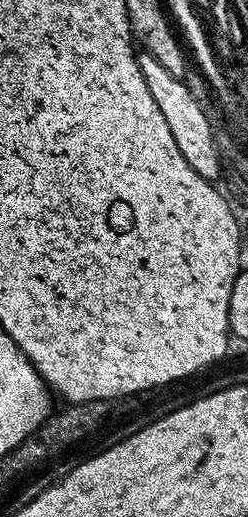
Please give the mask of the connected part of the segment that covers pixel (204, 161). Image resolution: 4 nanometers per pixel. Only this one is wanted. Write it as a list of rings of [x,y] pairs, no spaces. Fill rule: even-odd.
[[[141,51],[138,59],[142,78],[146,78],[146,87],[150,90],[154,102],[158,102],[158,110],[162,110],[162,115],[166,117],[166,126],[170,126],[170,134],[174,134],[174,142],[182,153],[182,158],[190,162],[190,170],[194,170],[194,174],[198,174],[202,179],[219,181],[222,169],[220,152],[216,149],[214,124],[208,121],[199,98],[183,84],[185,81],[181,77],[170,74],[170,70],[166,70],[166,66],[162,66],[162,62],[158,62],[158,58],[154,58],[149,52]]]

